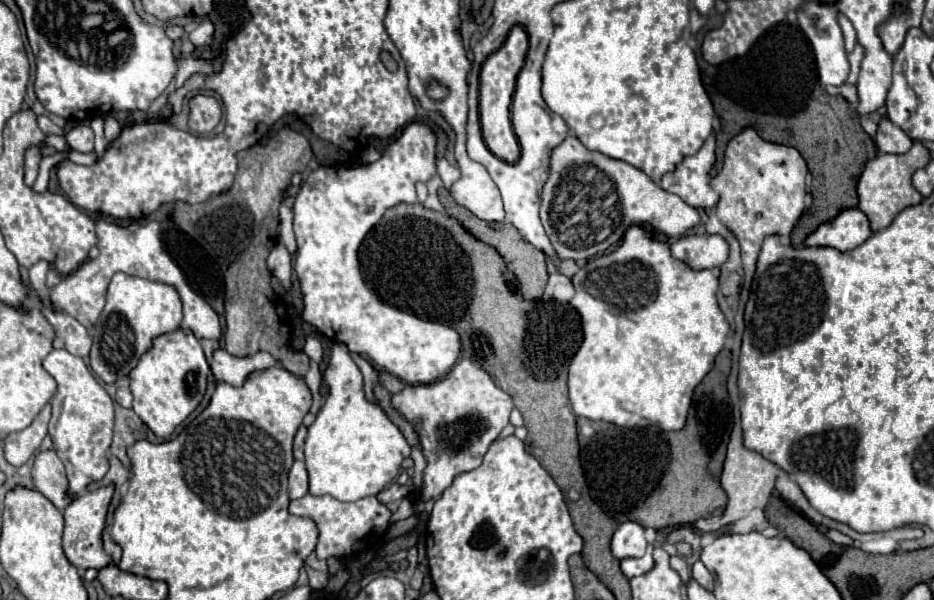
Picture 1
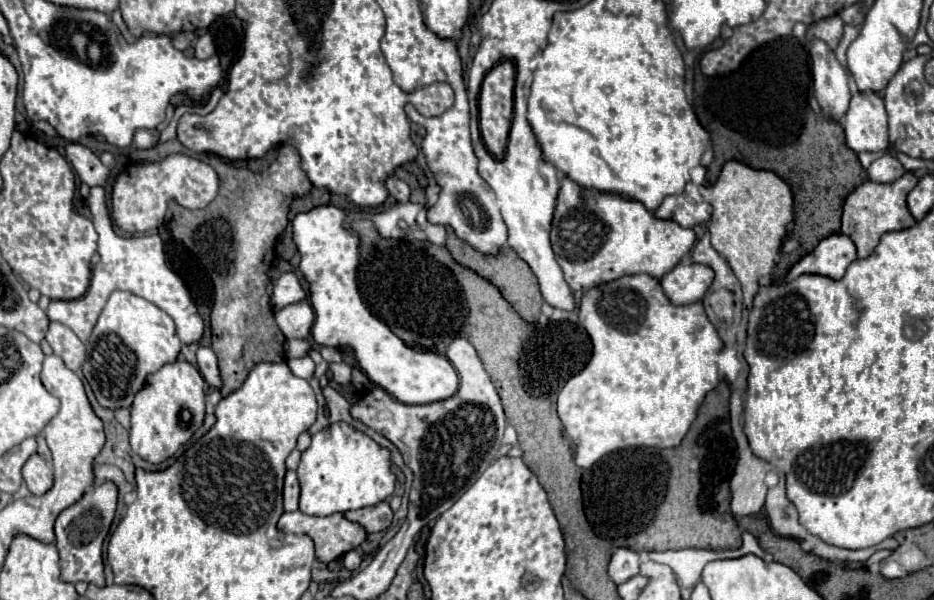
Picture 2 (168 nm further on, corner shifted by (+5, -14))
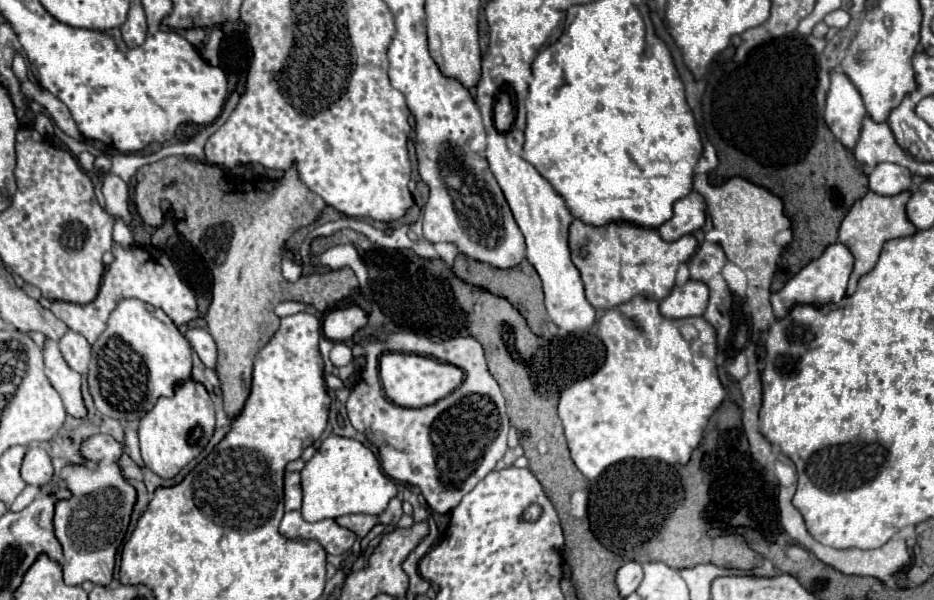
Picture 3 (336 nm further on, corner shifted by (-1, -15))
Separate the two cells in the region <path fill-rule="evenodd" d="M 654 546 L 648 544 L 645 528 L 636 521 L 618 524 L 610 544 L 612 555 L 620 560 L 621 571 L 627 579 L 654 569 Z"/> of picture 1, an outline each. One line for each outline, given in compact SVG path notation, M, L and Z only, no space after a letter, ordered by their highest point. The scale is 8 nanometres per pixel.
M636 521L618 524L610 544L612 555L617 560L643 557L647 546L645 528L641 527Z
M648 544L643 557L620 560L621 571L627 579L633 579L633 577L637 577L638 575L644 575L648 573L648 571L654 569L654 557L652 557L654 546L653 544Z

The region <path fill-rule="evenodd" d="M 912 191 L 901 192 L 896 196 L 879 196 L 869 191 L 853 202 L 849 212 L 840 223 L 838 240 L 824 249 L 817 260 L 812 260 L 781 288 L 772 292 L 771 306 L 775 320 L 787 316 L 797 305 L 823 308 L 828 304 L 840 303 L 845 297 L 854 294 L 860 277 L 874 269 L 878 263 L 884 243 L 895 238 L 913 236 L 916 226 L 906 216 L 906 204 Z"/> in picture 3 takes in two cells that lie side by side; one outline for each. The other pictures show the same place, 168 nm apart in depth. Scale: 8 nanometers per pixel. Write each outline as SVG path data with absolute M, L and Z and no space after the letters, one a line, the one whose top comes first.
M869 191L862 198L853 202L849 212L840 223L837 240L840 244L844 244L854 256L854 267L849 284L847 284L845 297L852 296L858 287L860 277L874 269L884 243L895 240L895 238L913 236L917 232L916 226L906 216L906 204L911 193L912 191L907 191L896 194L896 196L879 196L879 194Z
M836 241L836 243L827 246L817 260L812 260L792 279L787 280L783 287L776 288L772 292L771 306L775 320L787 316L790 310L797 305L808 305L821 309L828 304L840 303L845 298L853 267L854 256L844 244Z

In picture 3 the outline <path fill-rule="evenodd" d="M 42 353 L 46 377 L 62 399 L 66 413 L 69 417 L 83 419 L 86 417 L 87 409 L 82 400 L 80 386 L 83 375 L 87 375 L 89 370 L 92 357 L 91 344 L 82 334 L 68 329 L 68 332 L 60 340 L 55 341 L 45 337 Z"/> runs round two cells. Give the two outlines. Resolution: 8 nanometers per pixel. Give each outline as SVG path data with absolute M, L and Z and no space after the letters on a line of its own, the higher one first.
M68 329L57 343L68 366L80 375L87 375L92 357L92 347L88 340L82 334Z
M45 337L42 353L46 377L62 399L66 413L69 417L83 419L87 414L80 391L83 375L68 366L57 341Z

